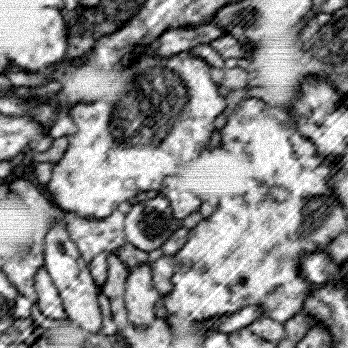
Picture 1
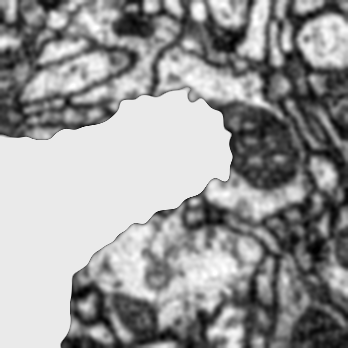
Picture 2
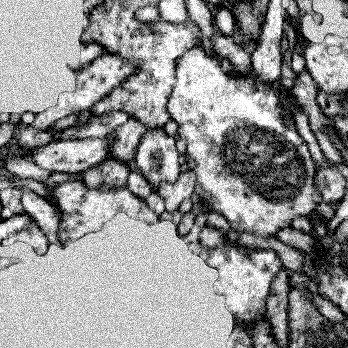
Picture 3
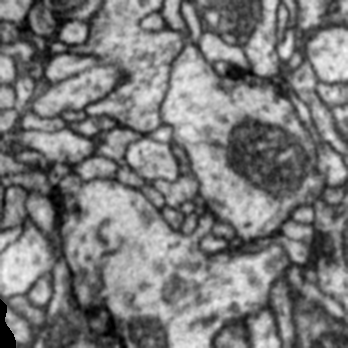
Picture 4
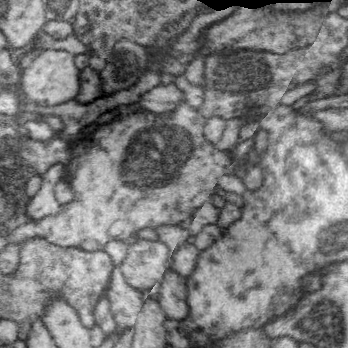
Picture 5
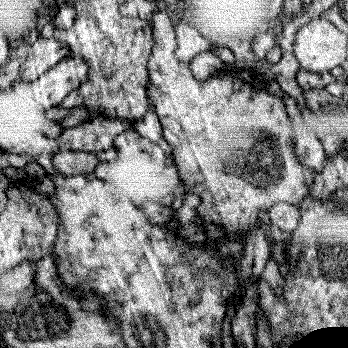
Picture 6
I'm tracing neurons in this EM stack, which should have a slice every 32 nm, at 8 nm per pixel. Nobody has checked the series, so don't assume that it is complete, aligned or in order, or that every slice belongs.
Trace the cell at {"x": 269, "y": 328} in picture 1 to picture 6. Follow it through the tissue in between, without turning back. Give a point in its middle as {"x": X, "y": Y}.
{"x": 21, "y": 278}

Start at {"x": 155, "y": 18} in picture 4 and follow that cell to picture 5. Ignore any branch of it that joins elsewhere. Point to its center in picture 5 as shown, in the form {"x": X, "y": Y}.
{"x": 8, "y": 258}

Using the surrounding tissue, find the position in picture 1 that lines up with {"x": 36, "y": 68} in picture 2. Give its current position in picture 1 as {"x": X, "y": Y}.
{"x": 70, "y": 323}

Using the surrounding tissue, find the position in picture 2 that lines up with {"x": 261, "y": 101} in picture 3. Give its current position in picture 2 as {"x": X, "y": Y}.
{"x": 248, "y": 83}

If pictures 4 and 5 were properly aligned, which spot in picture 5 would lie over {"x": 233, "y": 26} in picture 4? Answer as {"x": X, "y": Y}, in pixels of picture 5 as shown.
{"x": 20, "y": 181}

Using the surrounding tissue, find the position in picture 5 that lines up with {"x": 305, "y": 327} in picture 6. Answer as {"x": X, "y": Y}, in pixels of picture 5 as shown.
{"x": 337, "y": 68}

